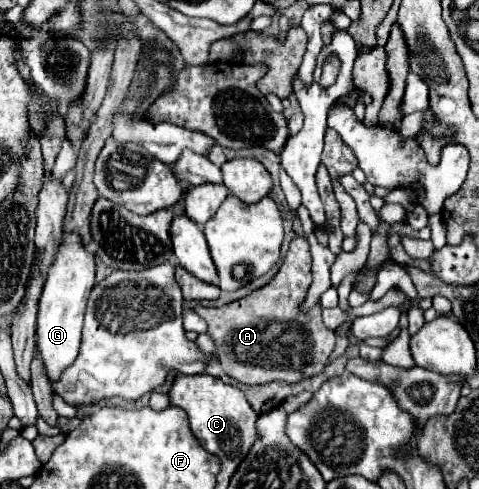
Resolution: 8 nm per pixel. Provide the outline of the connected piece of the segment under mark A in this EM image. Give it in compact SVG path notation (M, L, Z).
M303 237L291 241L287 257L279 269L279 273L261 289L249 293L247 297L223 305L219 309L197 307L195 311L207 321L209 335L217 343L217 357L221 361L223 371L239 383L245 385L263 385L271 381L285 381L285 383L299 383L307 377L313 377L323 371L331 351L336 343L336 333L327 329L321 321L321 311L311 311L307 315L299 315L299 305L303 303L307 289L311 285L311 251L309 243Z

